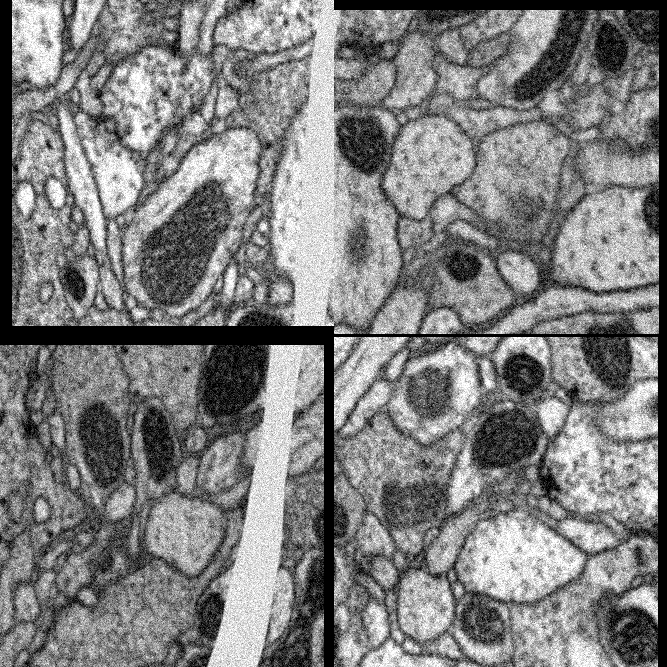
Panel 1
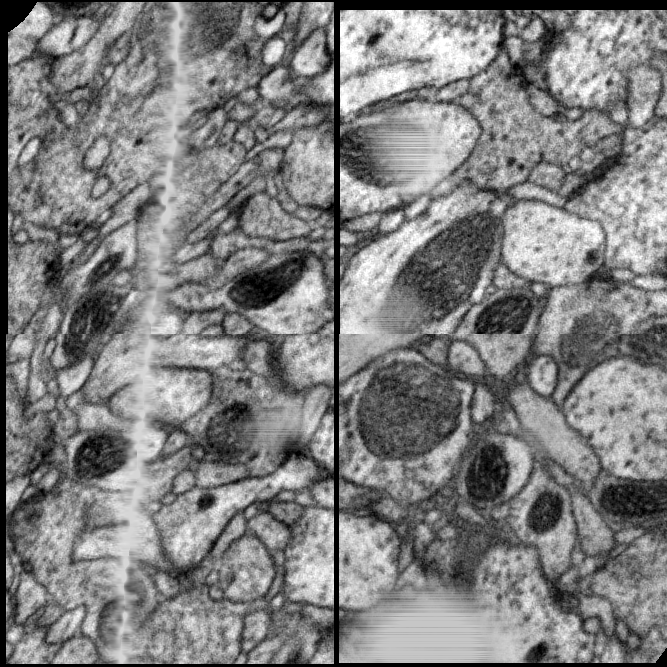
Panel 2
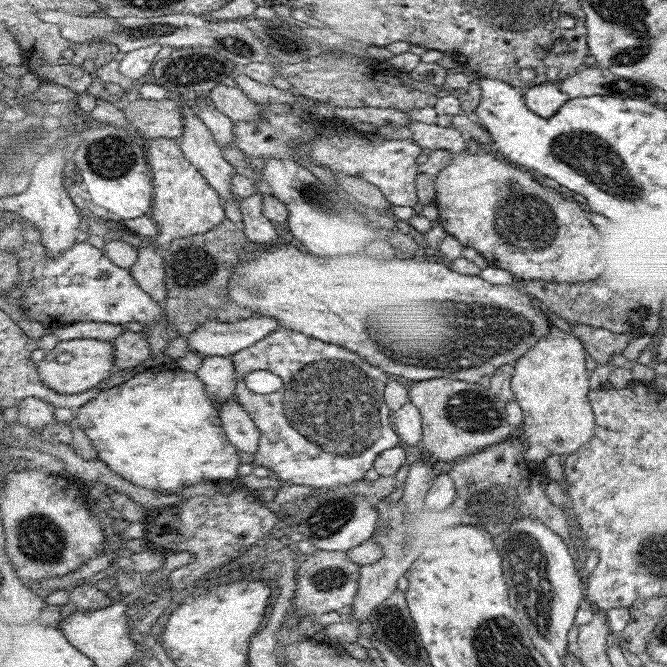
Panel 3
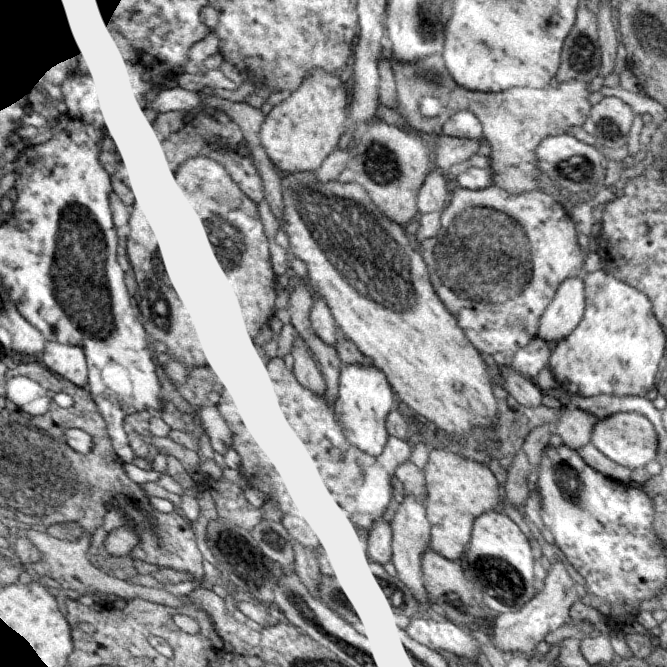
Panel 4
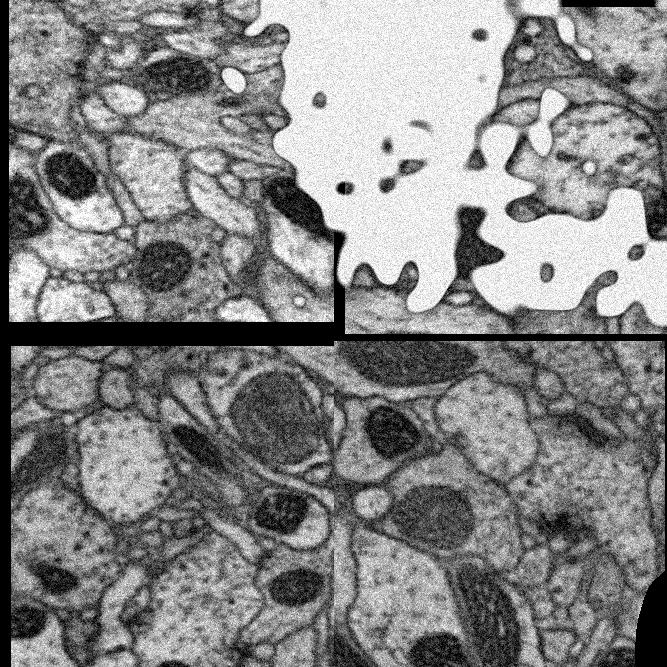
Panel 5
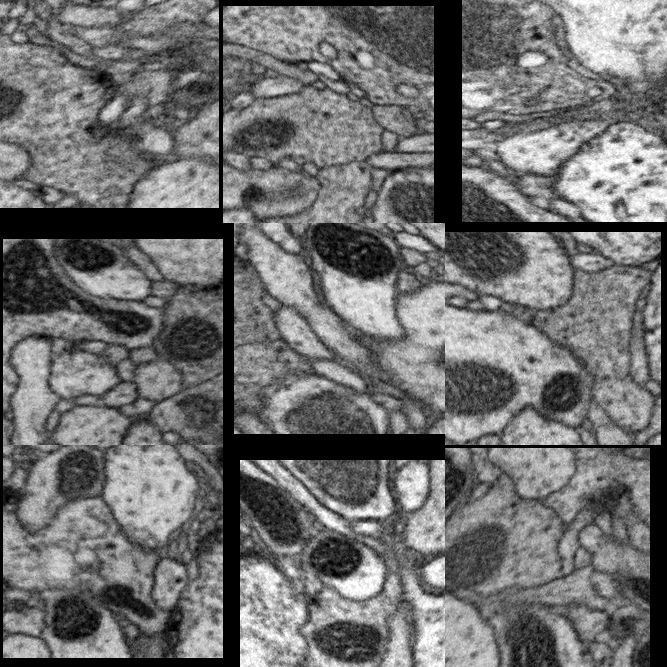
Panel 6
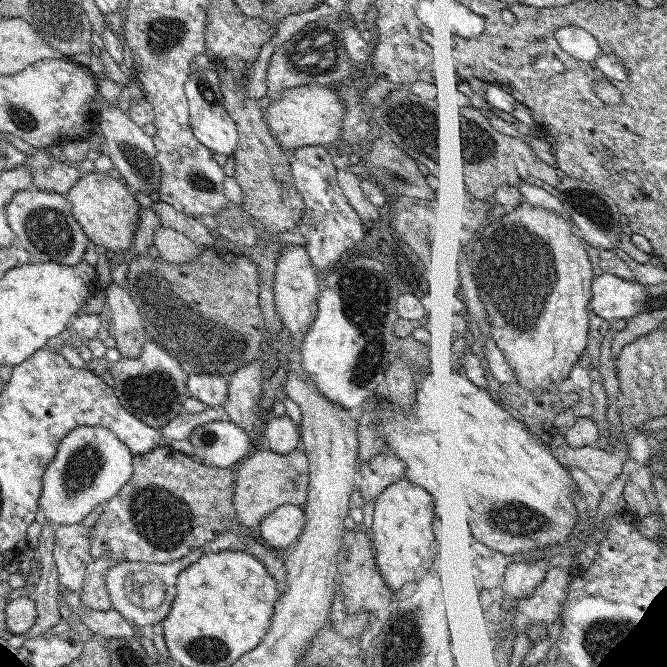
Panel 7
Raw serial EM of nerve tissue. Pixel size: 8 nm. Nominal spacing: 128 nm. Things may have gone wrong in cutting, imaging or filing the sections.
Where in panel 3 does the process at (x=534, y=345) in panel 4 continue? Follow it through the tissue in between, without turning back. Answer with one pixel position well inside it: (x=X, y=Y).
(x=217, y=375)

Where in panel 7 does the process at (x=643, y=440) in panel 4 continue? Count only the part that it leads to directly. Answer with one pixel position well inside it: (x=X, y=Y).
(x=95, y=196)

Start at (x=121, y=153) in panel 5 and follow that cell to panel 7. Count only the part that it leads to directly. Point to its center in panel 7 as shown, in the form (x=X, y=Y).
(x=307, y=116)

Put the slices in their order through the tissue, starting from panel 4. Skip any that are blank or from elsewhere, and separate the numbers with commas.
4, 3, 2, 5, 6, 1, 7

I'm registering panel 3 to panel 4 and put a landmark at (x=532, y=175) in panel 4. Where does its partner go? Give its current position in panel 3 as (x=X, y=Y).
(x=359, y=496)

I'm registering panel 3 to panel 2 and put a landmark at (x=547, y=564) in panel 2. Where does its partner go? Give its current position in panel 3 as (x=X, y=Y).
(x=287, y=609)

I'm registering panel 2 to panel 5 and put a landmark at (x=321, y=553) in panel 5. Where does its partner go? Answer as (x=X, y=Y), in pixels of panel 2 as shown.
(x=535, y=462)

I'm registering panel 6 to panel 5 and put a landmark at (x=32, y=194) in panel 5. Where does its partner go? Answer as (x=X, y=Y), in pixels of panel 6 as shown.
(x=40, y=266)

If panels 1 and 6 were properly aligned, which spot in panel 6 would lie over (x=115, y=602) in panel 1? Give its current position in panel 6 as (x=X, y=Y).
(x=111, y=132)

